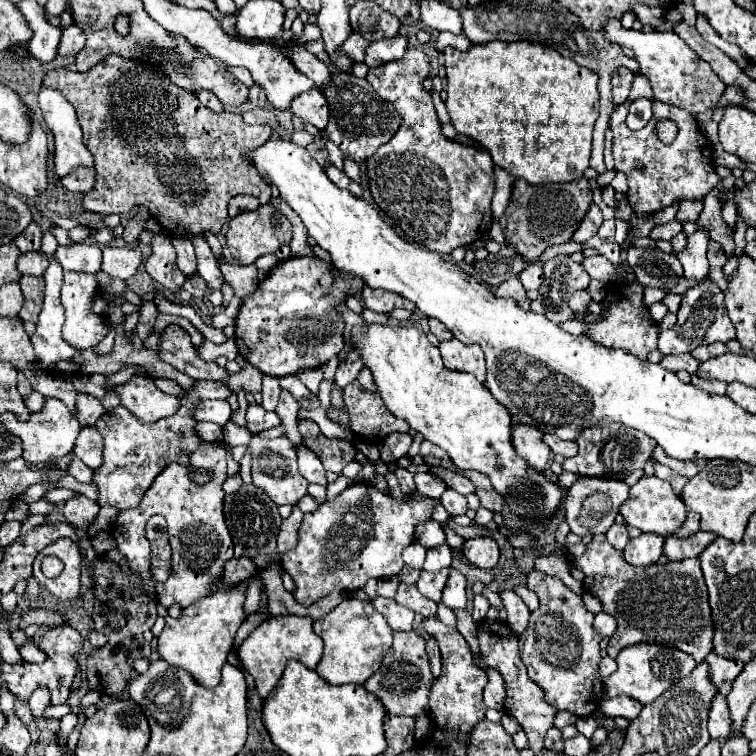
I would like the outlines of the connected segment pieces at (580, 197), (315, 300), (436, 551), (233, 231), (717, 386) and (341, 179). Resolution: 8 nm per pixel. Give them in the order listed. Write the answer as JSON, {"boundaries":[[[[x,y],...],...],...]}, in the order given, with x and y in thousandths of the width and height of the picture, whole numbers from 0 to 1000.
{"boundaries":[[[[683,237],[677,247],[677,263],[661,287],[661,300],[669,313],[669,324],[683,329],[688,340],[698,348],[712,348],[714,337],[728,324],[741,324],[757,316],[770,287],[775,284],[783,269],[783,253],[778,237],[757,242],[725,242],[725,245],[701,245],[693,237]]],[[[410,337],[410,340],[381,340],[370,345],[354,366],[341,377],[339,388],[320,396],[315,417],[312,417],[312,456],[317,470],[336,485],[341,485],[349,496],[357,499],[378,499],[389,496],[399,488],[426,485],[431,478],[444,472],[455,462],[455,422],[444,411],[444,403],[458,396],[458,390],[471,390],[481,380],[476,366],[460,366],[460,361],[450,361],[437,348]]],[[[587,718],[582,724],[566,726],[563,742],[561,742],[561,755],[582,755],[582,753],[595,750],[595,745],[598,745],[598,726]]],[[[354,269],[354,271],[347,271],[341,279],[317,282],[304,290],[302,306],[299,306],[299,324],[315,348],[320,348],[320,351],[336,348],[344,337],[362,335],[373,321],[384,321],[384,316],[386,316],[384,292],[376,284],[365,284],[362,279],[365,279],[365,274]]],[[[915,496],[915,509],[931,515],[931,517],[939,517],[939,520],[950,520],[950,522],[960,522],[960,507],[955,504],[934,504],[934,501],[926,501],[921,496]]],[[[431,218],[431,231],[434,231],[434,237],[439,239],[439,242],[444,242],[450,250],[460,250],[463,255],[468,255],[468,258],[479,258],[479,247],[474,245],[474,242],[468,242],[452,224],[447,224],[444,218]]]]}

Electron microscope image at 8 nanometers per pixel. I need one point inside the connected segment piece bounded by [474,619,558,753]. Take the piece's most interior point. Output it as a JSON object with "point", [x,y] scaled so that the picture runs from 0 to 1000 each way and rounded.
{"point":[693,927]}

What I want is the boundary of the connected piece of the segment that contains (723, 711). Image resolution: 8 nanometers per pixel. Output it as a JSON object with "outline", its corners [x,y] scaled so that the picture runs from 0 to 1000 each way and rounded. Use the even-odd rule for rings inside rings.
{"outline":[[[952,917],[942,927],[942,938],[939,938],[939,946],[937,946],[937,967],[939,967],[939,975],[952,980],[952,983],[966,978],[966,970],[968,970],[966,940],[963,940],[960,925],[952,922]]]}

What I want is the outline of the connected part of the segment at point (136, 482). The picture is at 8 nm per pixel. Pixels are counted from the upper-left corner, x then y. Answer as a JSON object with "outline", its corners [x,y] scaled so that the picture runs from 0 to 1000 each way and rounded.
{"outline":[[[259,504],[259,512],[254,517],[246,517],[246,525],[241,525],[241,536],[235,546],[228,552],[212,554],[206,560],[185,560],[180,552],[175,552],[164,538],[153,538],[143,546],[138,546],[127,557],[127,567],[138,581],[138,612],[132,620],[124,623],[124,639],[132,649],[130,668],[132,671],[153,671],[156,676],[175,673],[185,665],[188,655],[196,649],[206,628],[228,610],[246,612],[249,604],[243,602],[246,594],[259,594],[265,581],[257,573],[257,554],[254,541],[267,528],[295,528],[304,525],[304,515],[288,504]]]}

